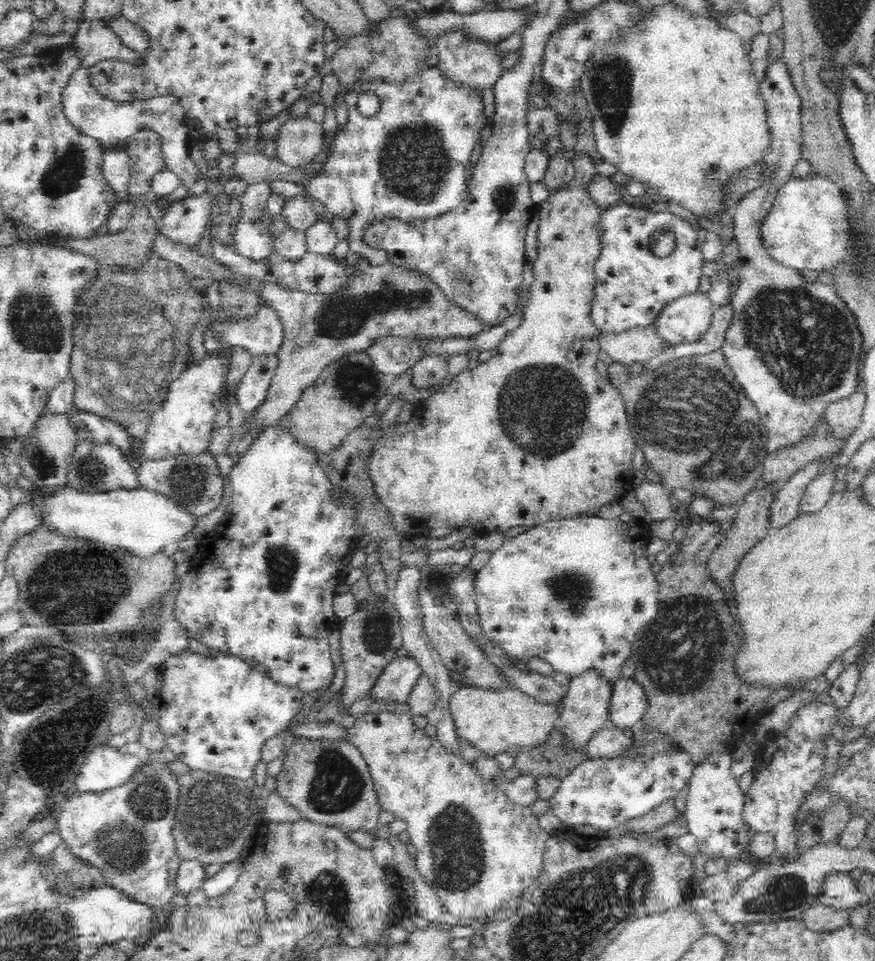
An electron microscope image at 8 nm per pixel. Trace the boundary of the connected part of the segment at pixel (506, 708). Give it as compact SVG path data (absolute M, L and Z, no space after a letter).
M468 685L455 692L452 697L452 715L456 721L457 733L459 736L473 743L481 749L487 756L495 753L505 752L512 746L524 746L531 748L540 745L548 738L552 728L556 725L556 720L561 716L561 706L564 695L560 696L554 703L544 703L538 701L530 694L526 694L510 686L499 688L482 688Z

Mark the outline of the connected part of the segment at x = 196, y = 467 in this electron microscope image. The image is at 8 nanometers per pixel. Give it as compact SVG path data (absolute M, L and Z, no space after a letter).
M210 450L198 454L180 453L160 460L147 460L140 465L138 475L140 487L168 497L195 521L212 514L222 504L225 477Z

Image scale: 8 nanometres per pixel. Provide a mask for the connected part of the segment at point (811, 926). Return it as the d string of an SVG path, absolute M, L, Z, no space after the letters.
M817 902L803 912L801 919L809 930L832 931L847 926L849 916L846 909L838 910Z

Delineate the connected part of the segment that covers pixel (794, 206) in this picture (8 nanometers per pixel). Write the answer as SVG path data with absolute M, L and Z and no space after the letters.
M810 175L806 178L793 177L788 184L782 186L779 194L776 196L773 206L764 216L764 221L760 226L760 237L762 247L774 260L802 271L809 268L815 271L825 269L832 272L836 262L848 256L846 248L850 246L851 237L847 229L847 219L844 217L846 204L843 195L840 194L839 187L834 182L826 178L816 178Z

